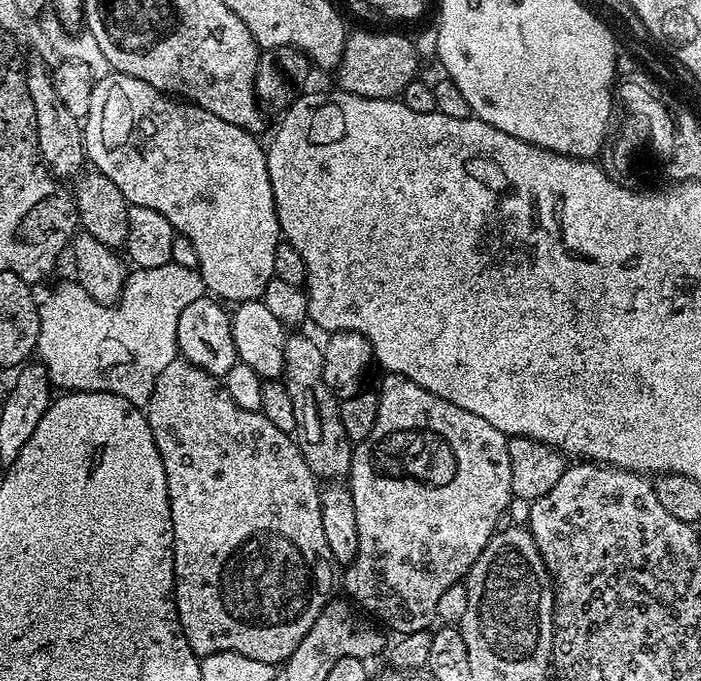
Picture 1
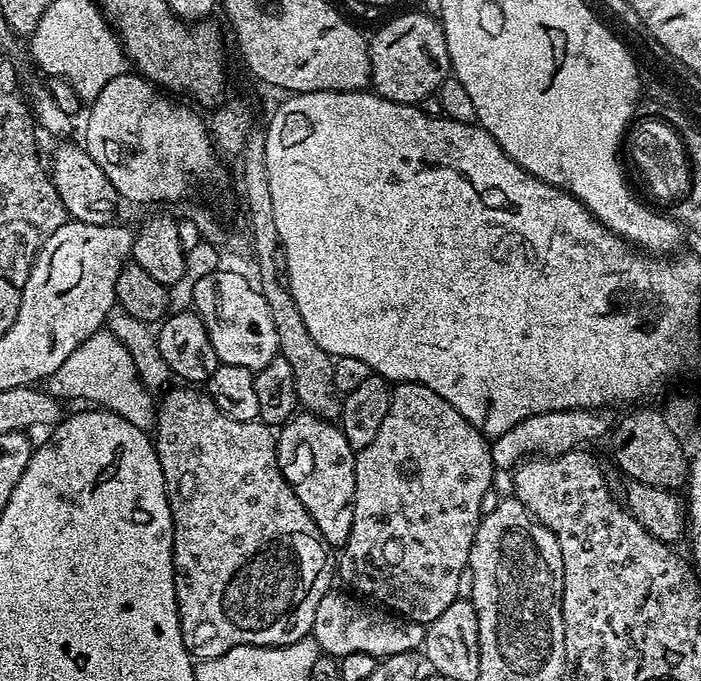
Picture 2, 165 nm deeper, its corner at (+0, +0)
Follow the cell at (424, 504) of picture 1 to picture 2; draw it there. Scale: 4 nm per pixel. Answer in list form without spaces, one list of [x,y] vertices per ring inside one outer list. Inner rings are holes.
[[[397,383],[392,388],[390,406],[386,410],[386,416],[382,418],[382,426],[378,426],[378,434],[374,434],[374,442],[370,442],[370,446],[361,448],[356,452],[356,489],[352,503],[354,506],[354,522],[350,526],[350,538],[345,542],[342,551],[339,553],[339,556],[341,555],[340,576],[349,584],[347,587],[361,597],[369,596],[369,598],[364,598],[383,606],[387,611],[414,624],[427,626],[434,622],[434,618],[438,618],[438,614],[444,613],[446,606],[453,604],[461,595],[460,579],[463,576],[465,579],[474,534],[482,519],[482,509],[485,507],[483,504],[484,499],[488,496],[488,487],[492,484],[494,465],[491,450],[492,445],[489,437],[479,432],[469,420],[462,418],[462,414],[458,414],[458,410],[454,410],[454,406],[450,406],[450,402],[446,402],[446,398],[434,394],[434,390],[430,390],[421,384]]]

